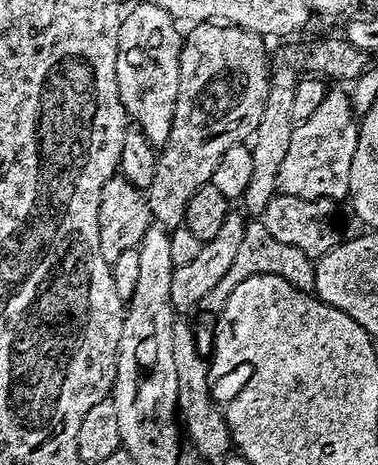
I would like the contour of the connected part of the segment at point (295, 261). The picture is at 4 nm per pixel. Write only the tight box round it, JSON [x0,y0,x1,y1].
[199,218,315,318]

